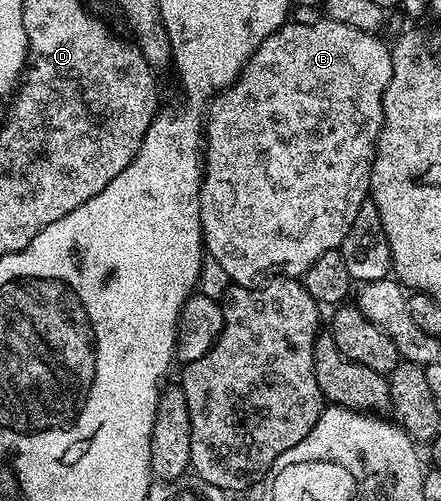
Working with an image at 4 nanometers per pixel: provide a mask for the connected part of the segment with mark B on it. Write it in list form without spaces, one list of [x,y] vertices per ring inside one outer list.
[[[321,19],[322,21],[314,21],[311,25],[305,25],[302,21],[291,20],[289,23],[280,26],[272,35],[268,35],[268,39],[264,39],[264,43],[260,43],[260,47],[256,47],[256,51],[246,60],[246,65],[242,69],[242,74],[234,80],[232,85],[219,93],[217,97],[211,100],[204,118],[204,172],[202,174],[202,190],[200,191],[200,223],[202,224],[202,240],[204,242],[205,252],[208,257],[227,272],[229,280],[236,285],[249,285],[257,287],[263,283],[269,282],[271,279],[298,279],[302,274],[308,271],[308,267],[312,267],[312,263],[316,263],[316,259],[320,259],[320,255],[324,255],[324,251],[332,251],[338,249],[342,244],[344,235],[348,235],[348,231],[352,227],[352,219],[356,219],[356,211],[360,211],[360,207],[367,201],[370,192],[370,168],[374,162],[374,150],[378,144],[378,136],[382,130],[382,100],[384,99],[384,91],[388,87],[388,83],[392,79],[392,59],[390,58],[391,46],[385,45],[381,40],[381,36],[365,33],[356,27],[348,27],[348,23],[336,23],[329,19]]]

